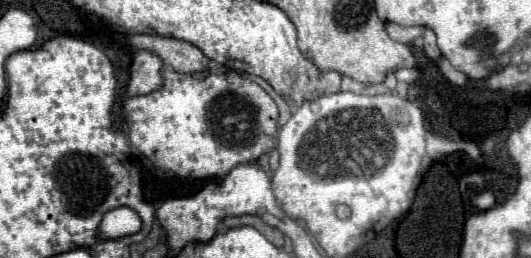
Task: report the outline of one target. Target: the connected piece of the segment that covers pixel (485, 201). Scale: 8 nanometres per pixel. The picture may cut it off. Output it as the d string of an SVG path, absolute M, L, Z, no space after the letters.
M485 190L485 192L477 194L477 196L473 196L473 206L475 206L477 210L487 210L487 208L491 208L493 204L495 204L495 196L493 196L491 190Z

